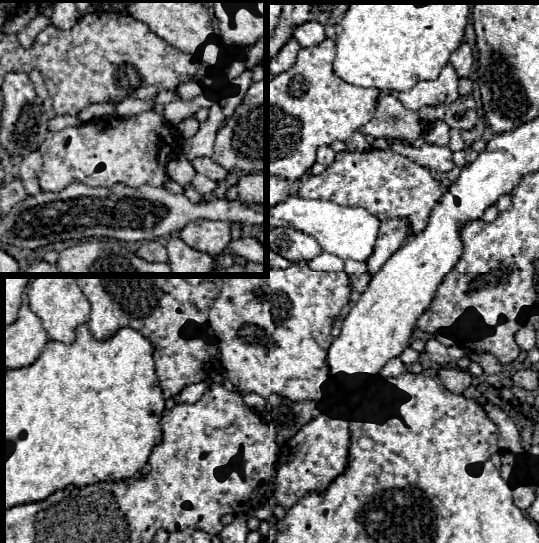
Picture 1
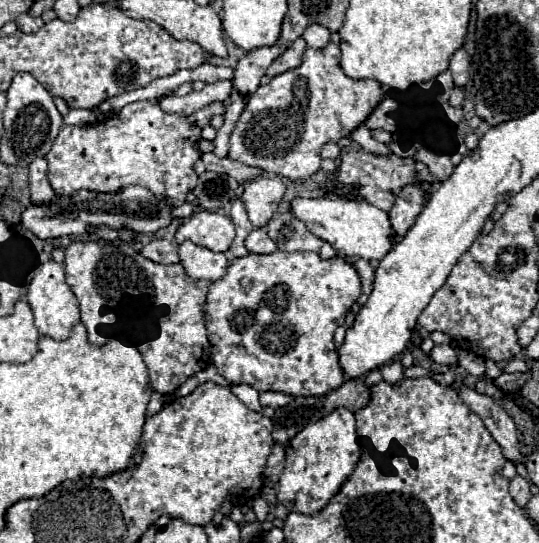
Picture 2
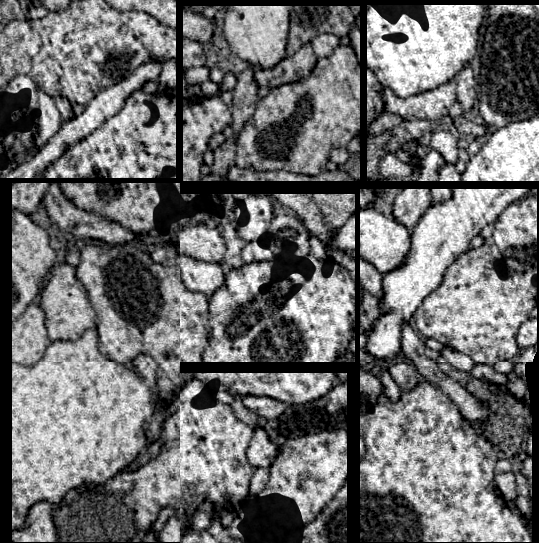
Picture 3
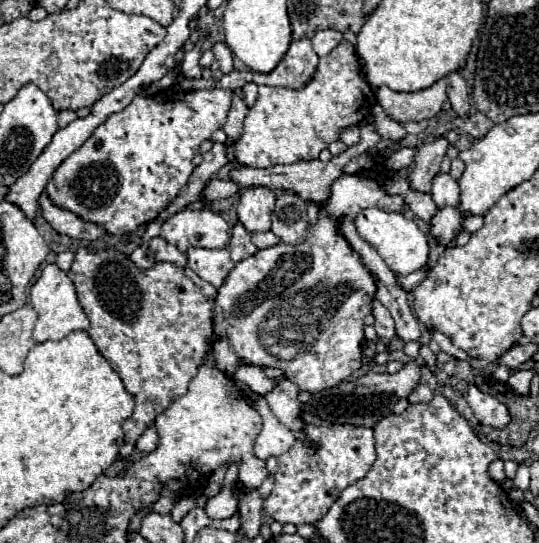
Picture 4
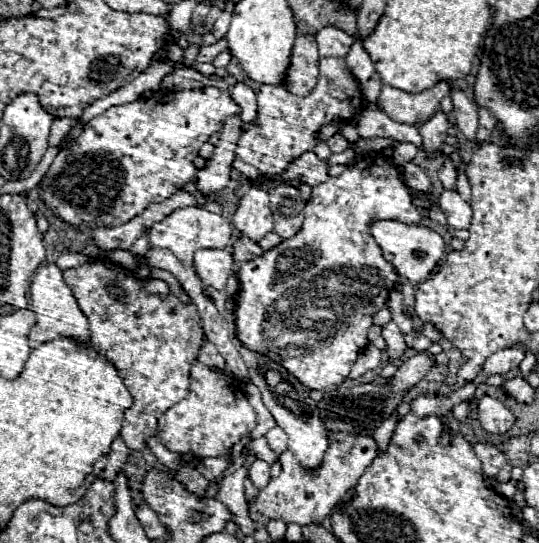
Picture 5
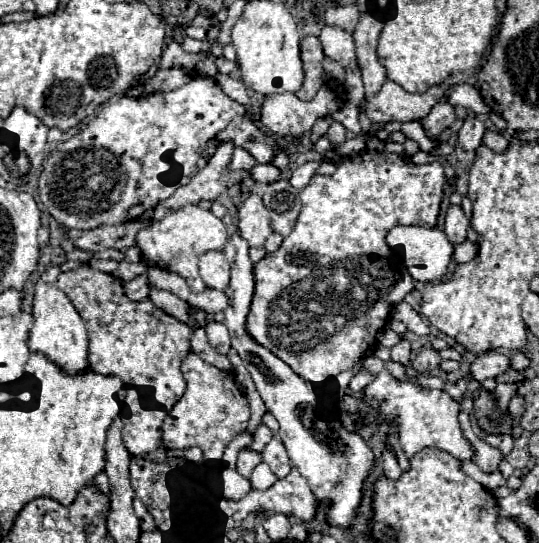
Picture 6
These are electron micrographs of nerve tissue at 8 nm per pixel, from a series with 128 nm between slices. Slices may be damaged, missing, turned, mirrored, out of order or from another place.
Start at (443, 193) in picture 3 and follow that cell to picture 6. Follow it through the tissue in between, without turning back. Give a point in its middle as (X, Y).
(457, 223)

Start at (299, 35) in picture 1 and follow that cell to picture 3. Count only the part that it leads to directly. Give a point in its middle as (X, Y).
(324, 45)

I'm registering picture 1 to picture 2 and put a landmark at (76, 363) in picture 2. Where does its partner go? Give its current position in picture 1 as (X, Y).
(82, 370)

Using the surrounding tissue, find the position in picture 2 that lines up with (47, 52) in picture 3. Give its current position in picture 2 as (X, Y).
(51, 55)

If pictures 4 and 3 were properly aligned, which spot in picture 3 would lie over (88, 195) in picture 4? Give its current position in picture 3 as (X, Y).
(99, 196)

